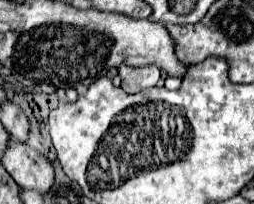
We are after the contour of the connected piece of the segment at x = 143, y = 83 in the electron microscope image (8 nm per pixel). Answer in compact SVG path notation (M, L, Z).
M120 65L118 73L122 77L122 89L126 93L138 93L142 89L148 89L158 83L160 79L160 69L156 65L148 67L130 67L130 65Z

